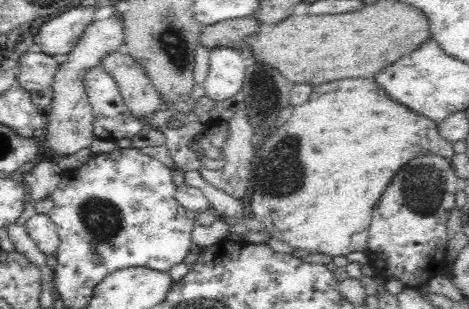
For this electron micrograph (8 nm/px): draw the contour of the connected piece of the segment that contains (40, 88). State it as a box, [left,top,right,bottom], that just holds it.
[16,49,60,110]

